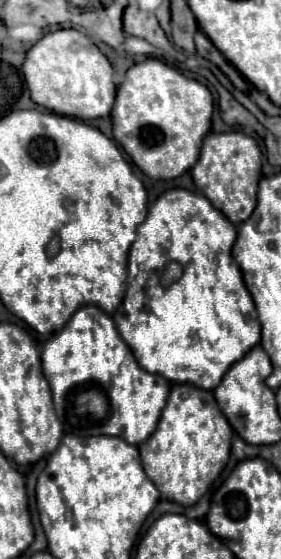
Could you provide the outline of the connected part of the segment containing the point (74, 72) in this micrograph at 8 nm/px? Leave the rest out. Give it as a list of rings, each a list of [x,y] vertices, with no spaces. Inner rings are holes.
[[[76,29],[46,33],[26,53],[22,71],[34,103],[76,119],[98,119],[110,115],[116,97],[114,69],[84,33]]]

